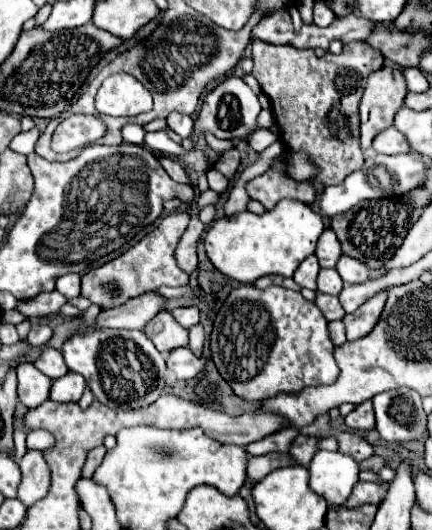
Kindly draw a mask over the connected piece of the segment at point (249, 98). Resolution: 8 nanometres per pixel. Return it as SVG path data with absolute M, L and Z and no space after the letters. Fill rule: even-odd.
M227 77L223 83L219 83L213 91L209 91L205 95L203 105L201 105L201 113L195 121L195 133L211 131L215 137L221 137L221 139L235 139L235 137L245 139L245 137L249 137L251 147L257 153L261 153L271 143L275 143L277 137L269 129L255 129L255 121L257 121L259 111L261 111L259 99L249 89L249 85L241 77Z

